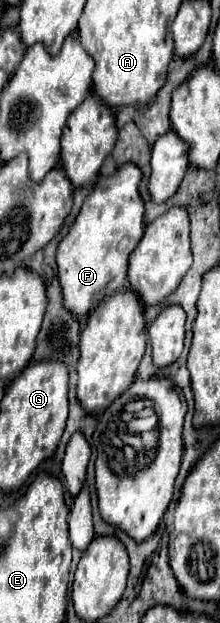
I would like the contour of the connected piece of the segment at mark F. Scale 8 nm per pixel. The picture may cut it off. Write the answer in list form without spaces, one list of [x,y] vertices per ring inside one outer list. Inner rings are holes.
[[[122,164],[112,176],[102,176],[86,202],[82,204],[82,210],[72,224],[68,236],[60,242],[58,252],[56,252],[56,262],[58,262],[58,278],[60,278],[60,288],[64,294],[64,304],[74,316],[86,316],[92,308],[96,308],[104,296],[110,296],[118,290],[124,288],[126,282],[126,270],[128,270],[128,256],[136,248],[138,240],[144,234],[144,202],[140,196],[140,186],[142,182],[142,170],[134,168],[134,164]]]

